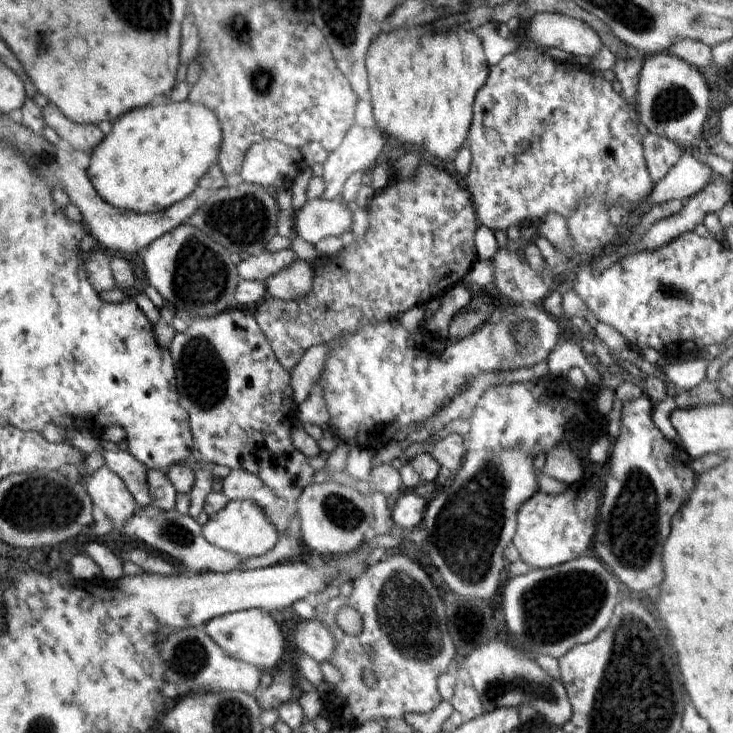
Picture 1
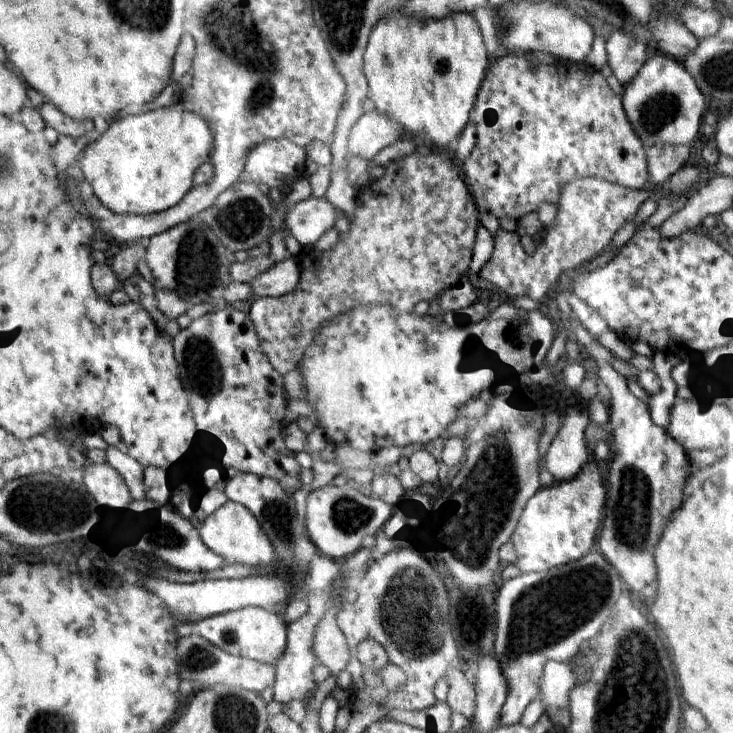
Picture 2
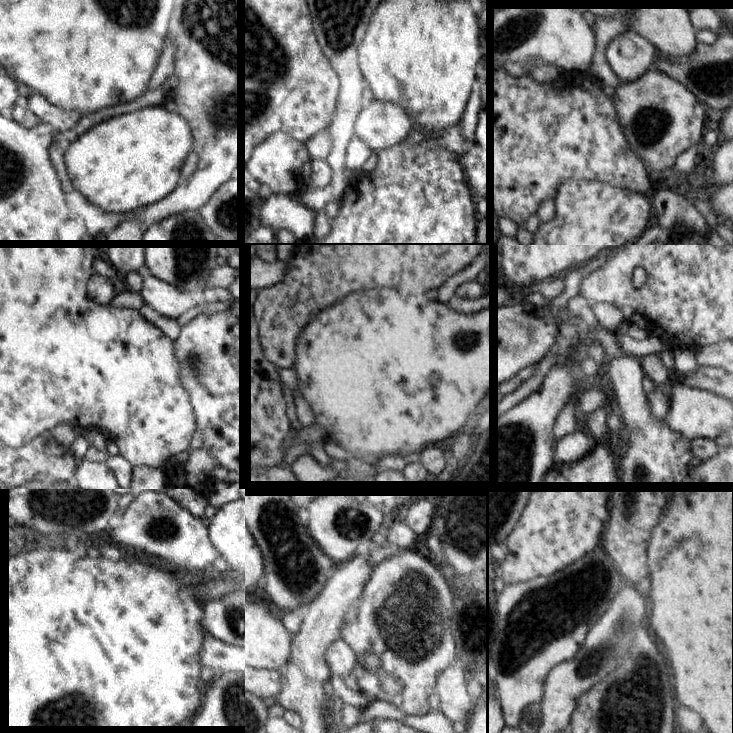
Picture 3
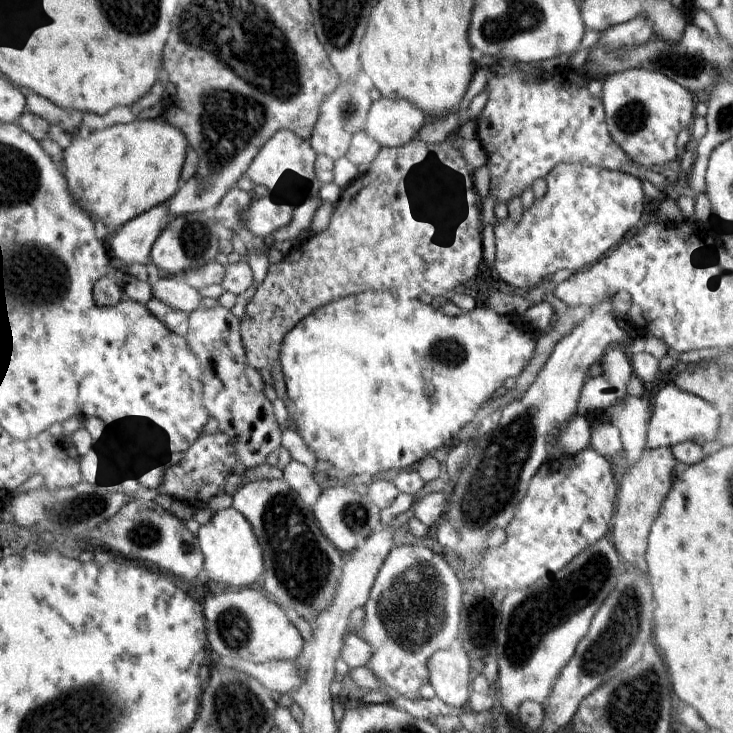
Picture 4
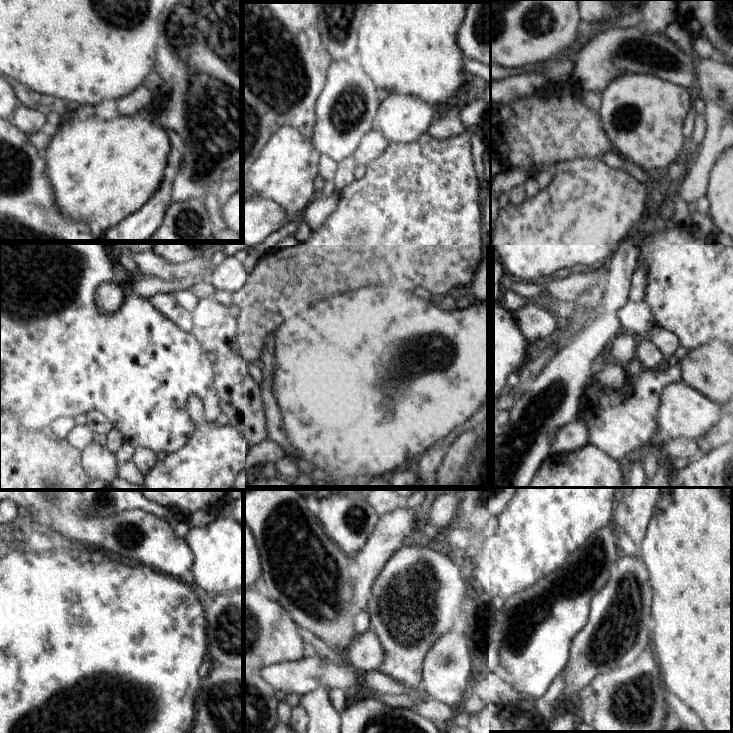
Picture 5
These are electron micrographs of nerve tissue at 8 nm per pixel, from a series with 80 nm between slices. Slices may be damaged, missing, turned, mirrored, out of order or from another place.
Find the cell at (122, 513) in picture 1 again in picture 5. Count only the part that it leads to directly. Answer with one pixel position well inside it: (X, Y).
(100, 463)

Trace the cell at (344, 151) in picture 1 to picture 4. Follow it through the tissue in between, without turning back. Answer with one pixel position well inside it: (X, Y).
(392, 122)

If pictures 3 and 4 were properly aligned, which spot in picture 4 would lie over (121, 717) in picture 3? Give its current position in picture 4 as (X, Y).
(112, 724)

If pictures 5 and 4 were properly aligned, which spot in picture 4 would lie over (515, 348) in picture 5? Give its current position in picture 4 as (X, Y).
(509, 351)

